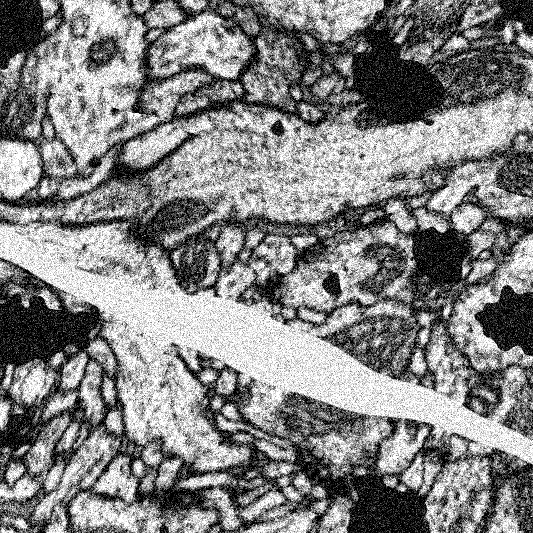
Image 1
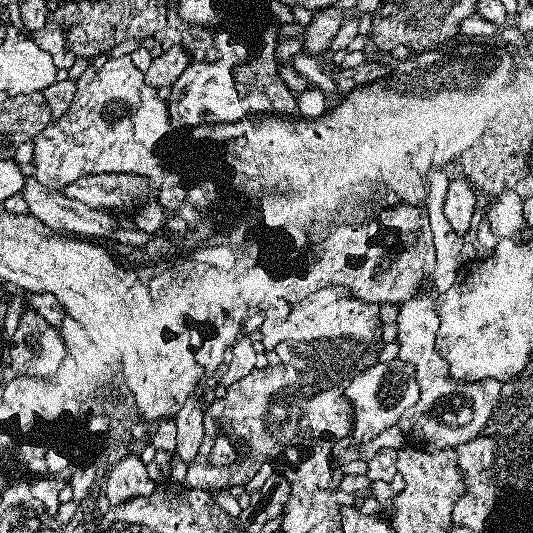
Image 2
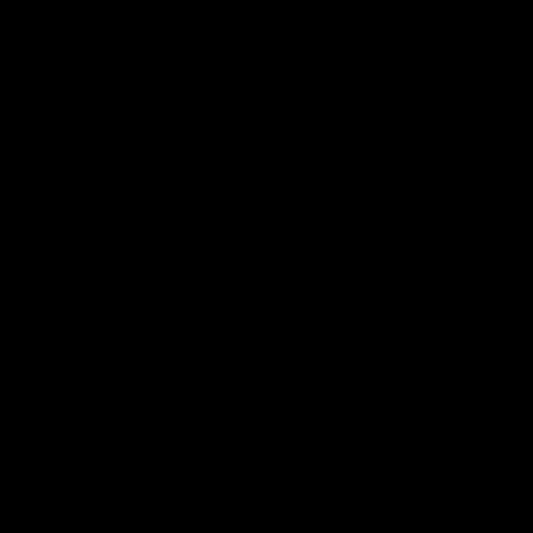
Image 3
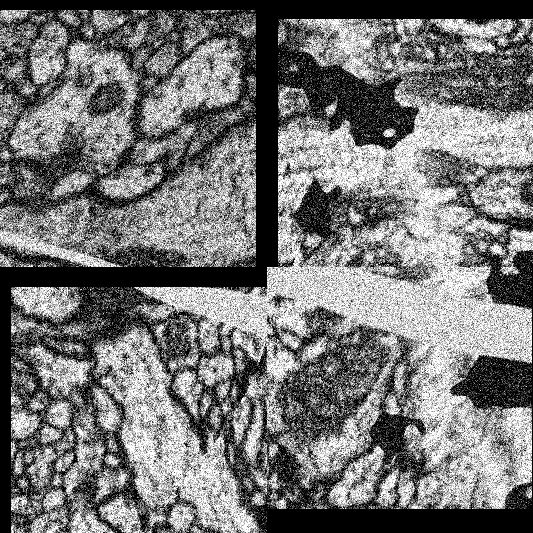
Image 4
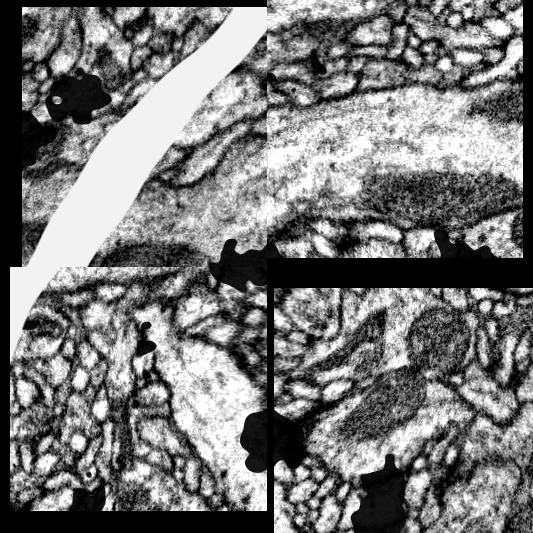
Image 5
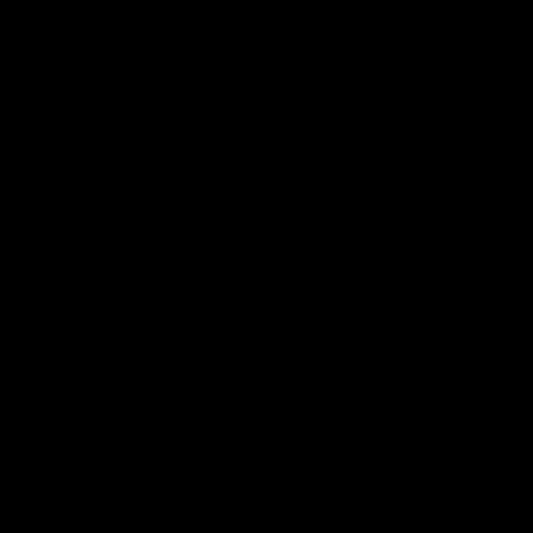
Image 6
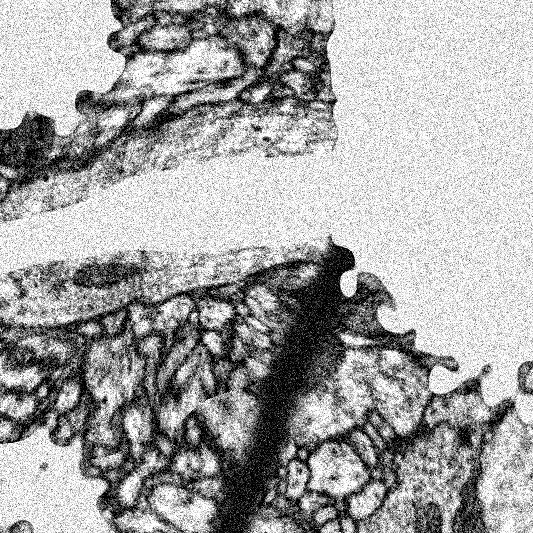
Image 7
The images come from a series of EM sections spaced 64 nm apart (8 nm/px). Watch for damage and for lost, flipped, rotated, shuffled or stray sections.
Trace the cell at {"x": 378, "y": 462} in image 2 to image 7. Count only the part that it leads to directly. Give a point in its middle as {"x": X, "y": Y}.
{"x": 370, "y": 454}

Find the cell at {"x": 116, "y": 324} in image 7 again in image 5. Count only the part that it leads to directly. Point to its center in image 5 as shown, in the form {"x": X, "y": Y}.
{"x": 107, "y": 292}

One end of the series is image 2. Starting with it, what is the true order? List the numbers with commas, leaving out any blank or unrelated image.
2, 1, 4, 5, 7

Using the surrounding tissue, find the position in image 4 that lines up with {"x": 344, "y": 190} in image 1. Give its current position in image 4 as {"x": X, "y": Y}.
{"x": 353, "y": 168}

